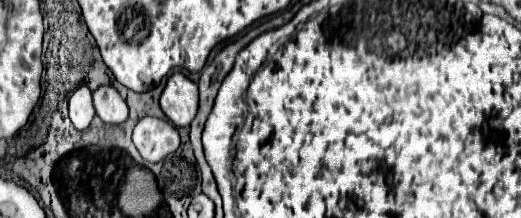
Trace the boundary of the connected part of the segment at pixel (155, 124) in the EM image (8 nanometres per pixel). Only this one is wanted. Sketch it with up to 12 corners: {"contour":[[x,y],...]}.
{"contour":[[140,119],[132,139],[150,163],[162,161],[180,147],[170,121]]}

